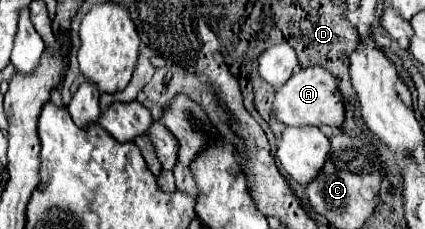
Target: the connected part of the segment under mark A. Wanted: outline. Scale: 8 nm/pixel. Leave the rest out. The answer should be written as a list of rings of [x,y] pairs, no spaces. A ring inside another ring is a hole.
[[[322,67],[296,69],[292,77],[276,91],[274,117],[284,125],[314,125],[314,127],[340,127],[344,121],[344,103],[336,87],[336,79]]]

